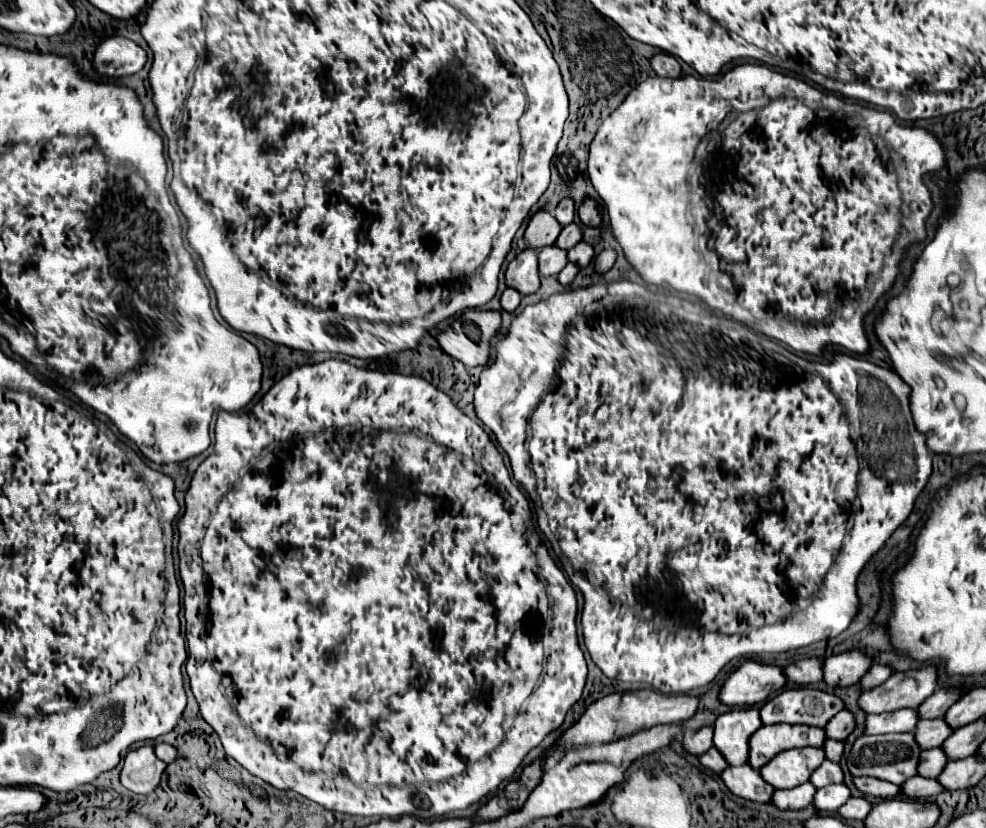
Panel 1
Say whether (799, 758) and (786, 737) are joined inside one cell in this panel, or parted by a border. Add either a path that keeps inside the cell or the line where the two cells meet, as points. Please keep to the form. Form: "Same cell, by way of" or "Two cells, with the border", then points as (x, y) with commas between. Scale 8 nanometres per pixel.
Two cells, with the border (759, 770), (769, 763), (773, 757), (776, 757), (783, 751), (805, 747), (822, 748)

